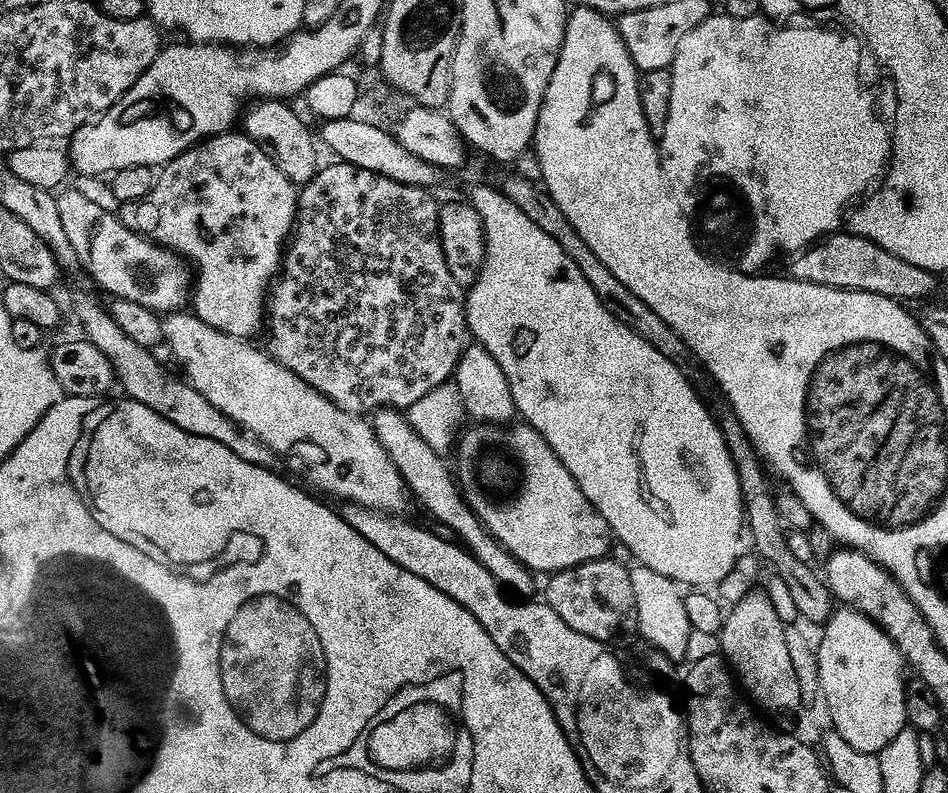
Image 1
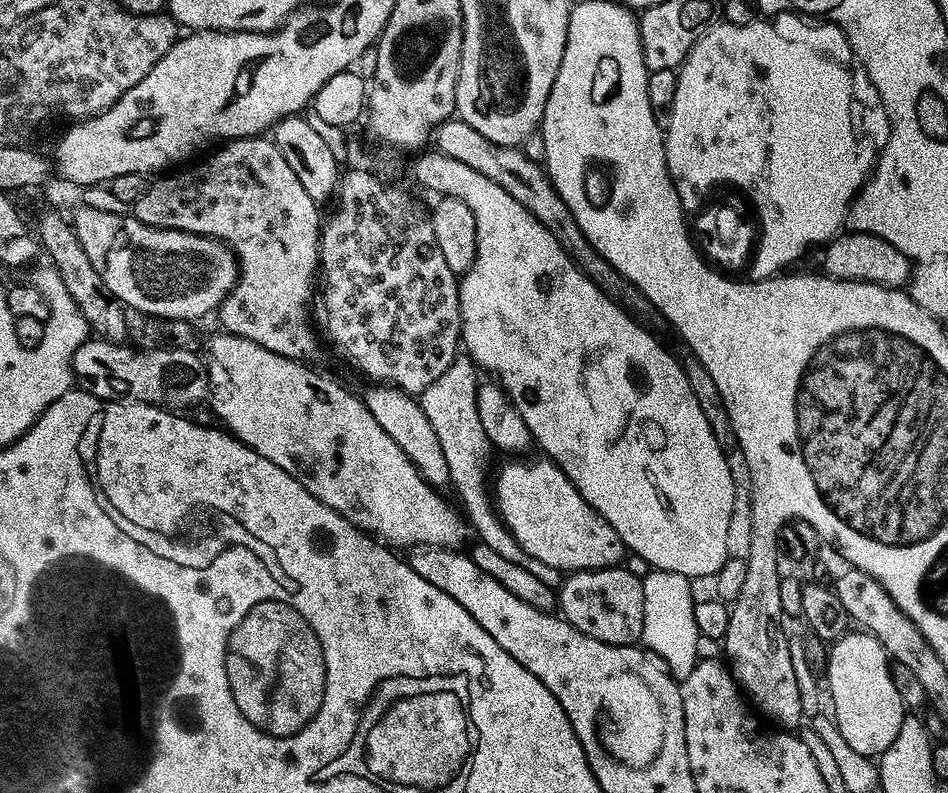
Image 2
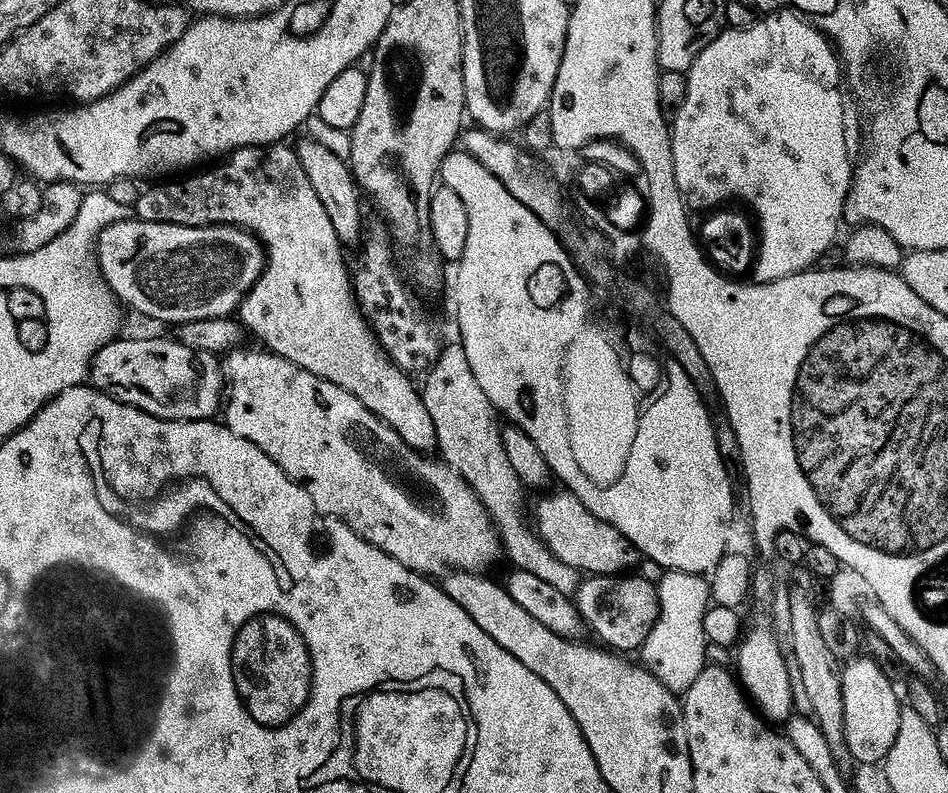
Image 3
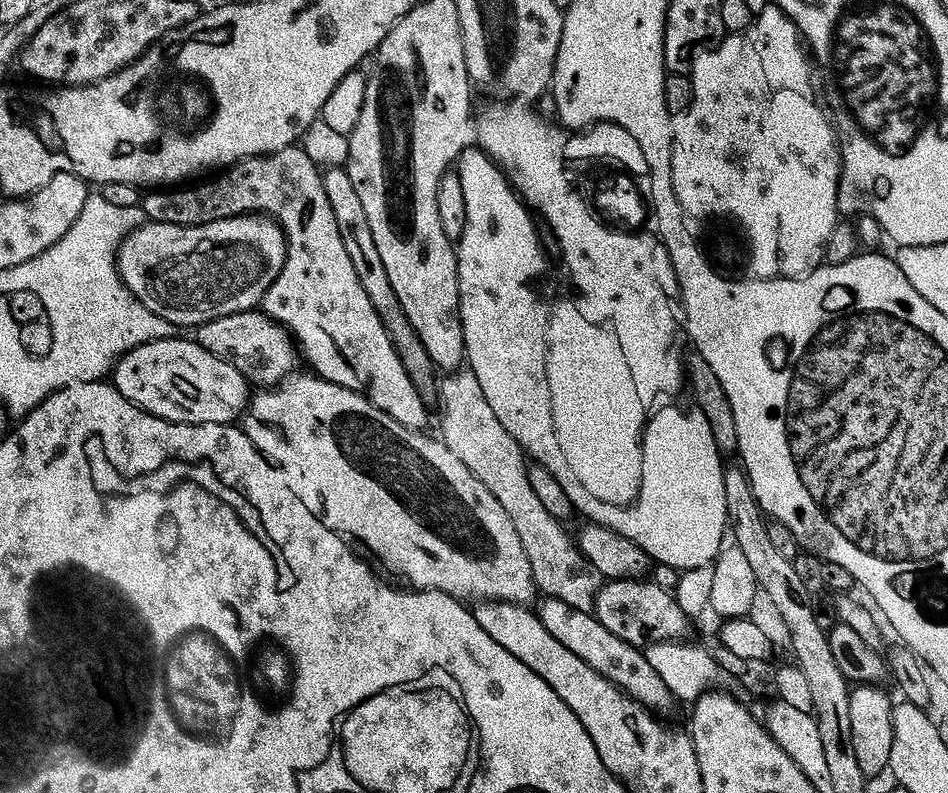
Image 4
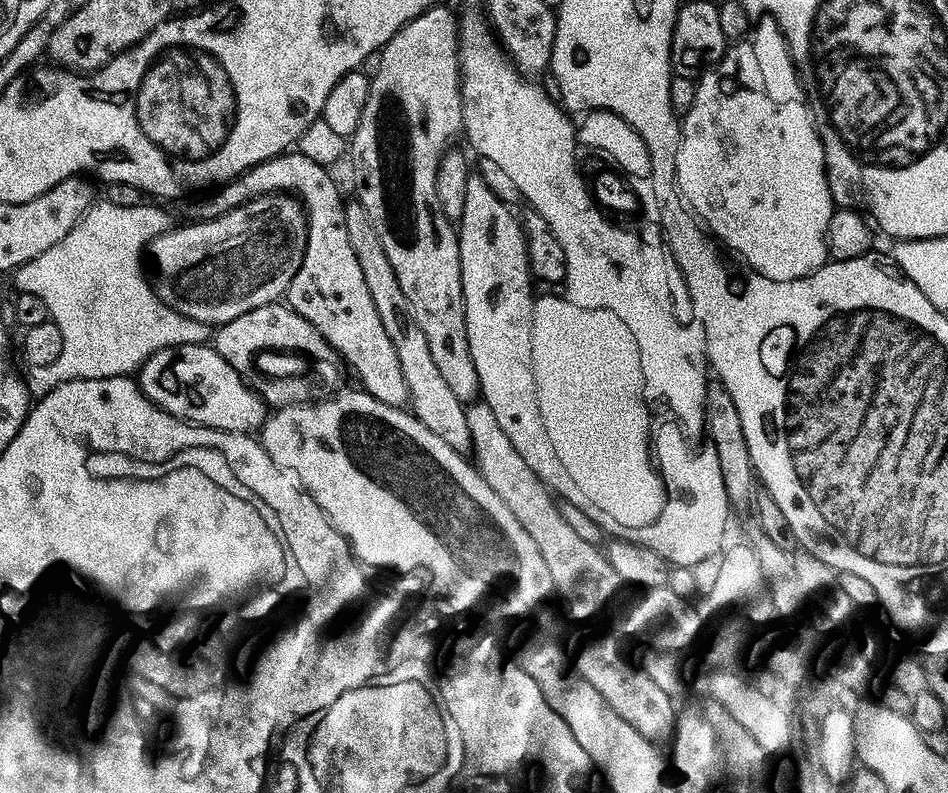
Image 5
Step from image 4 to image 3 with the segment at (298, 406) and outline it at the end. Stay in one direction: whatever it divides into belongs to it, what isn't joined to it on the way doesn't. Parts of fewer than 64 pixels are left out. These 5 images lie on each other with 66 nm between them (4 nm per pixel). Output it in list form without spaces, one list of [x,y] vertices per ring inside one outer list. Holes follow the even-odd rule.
[[[241,346],[231,351],[222,360],[226,381],[222,423],[238,434],[238,438],[246,438],[261,448],[310,494],[317,506],[341,504],[345,521],[361,520],[358,524],[361,540],[381,548],[412,572],[432,574],[435,568],[442,568],[479,573],[502,560],[500,536],[492,527],[488,511],[472,487],[443,459],[406,446],[382,418],[366,410],[354,394],[334,386],[334,382],[326,382],[274,352],[247,352],[246,348]]]

